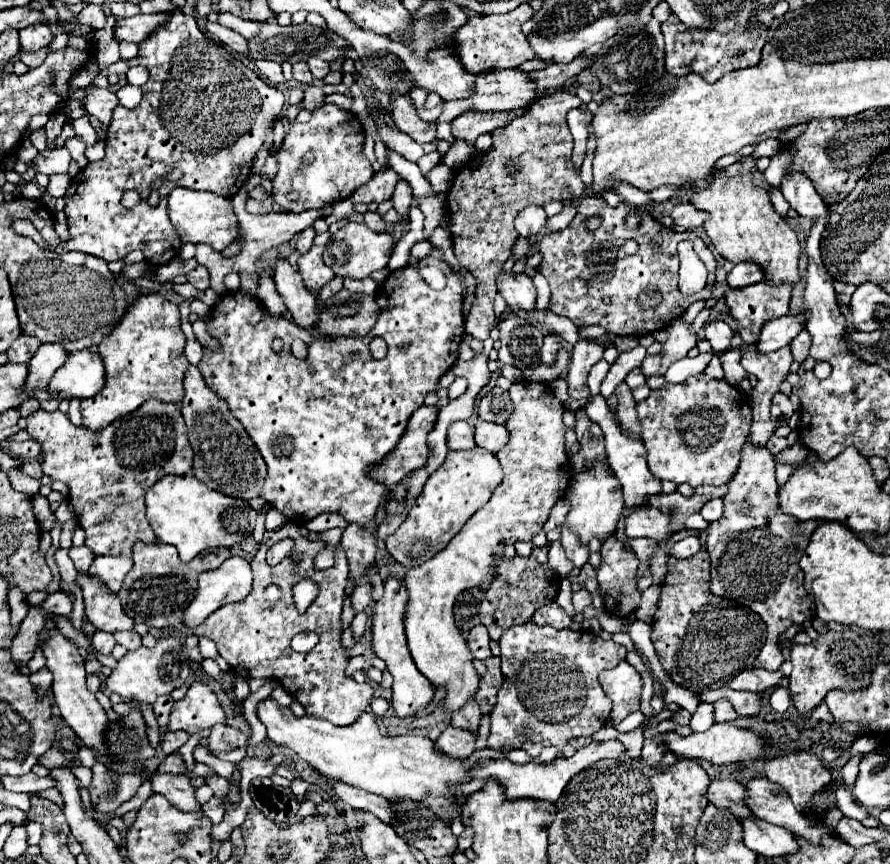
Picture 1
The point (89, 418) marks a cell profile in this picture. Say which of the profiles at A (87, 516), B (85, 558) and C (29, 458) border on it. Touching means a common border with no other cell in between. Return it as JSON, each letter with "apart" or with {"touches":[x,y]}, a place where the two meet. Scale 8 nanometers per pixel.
{"A":{"touches":[131,412]},"B":"apart","C":"apart"}

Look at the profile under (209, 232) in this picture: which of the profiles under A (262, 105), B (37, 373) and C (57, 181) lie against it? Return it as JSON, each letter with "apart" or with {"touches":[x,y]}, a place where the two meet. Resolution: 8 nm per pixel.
{"A":{"touches":[192,189]},"B":"apart","C":"apart"}

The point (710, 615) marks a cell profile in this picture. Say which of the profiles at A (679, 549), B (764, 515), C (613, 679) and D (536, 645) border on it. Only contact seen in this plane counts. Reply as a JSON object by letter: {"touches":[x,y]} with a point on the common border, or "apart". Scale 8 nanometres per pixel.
{"A":{"touches":[685,558]},"B":{"touches":[737,602]},"C":"apart","D":"apart"}

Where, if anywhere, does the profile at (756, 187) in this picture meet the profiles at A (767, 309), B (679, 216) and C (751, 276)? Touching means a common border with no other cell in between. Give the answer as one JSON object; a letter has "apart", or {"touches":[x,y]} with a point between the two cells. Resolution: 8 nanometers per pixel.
{"A":{"touches":[778,282]},"B":{"touches":[701,210]},"C":{"touches":[757,264]}}

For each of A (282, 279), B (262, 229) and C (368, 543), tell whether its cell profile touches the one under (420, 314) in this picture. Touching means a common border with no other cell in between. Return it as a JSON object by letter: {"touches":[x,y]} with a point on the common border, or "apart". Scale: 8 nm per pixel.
{"A":{"touches":[297,324]},"B":{"touches":[249,294]},"C":{"touches":[359,524]}}

